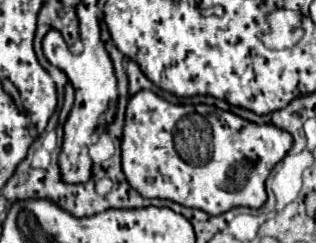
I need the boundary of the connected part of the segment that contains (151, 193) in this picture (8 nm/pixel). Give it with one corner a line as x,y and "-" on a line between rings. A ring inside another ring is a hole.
140,90
126,108
126,126
122,140
122,168
144,198
166,198
208,214
222,214
236,206
260,208
266,202
264,182
270,170
286,156
292,136
272,124
252,124
232,112
216,106
176,106
150,90
-
190,112
202,114
212,126
212,156
204,164
188,164
174,150
172,130
176,122

